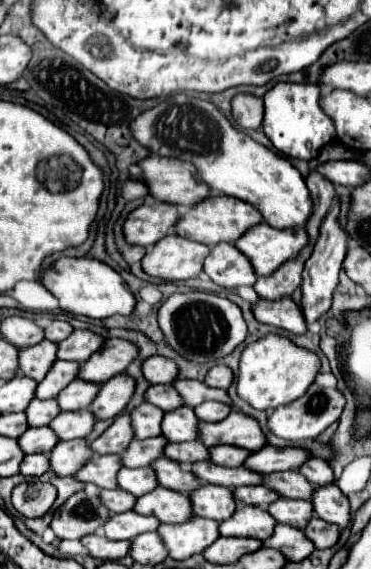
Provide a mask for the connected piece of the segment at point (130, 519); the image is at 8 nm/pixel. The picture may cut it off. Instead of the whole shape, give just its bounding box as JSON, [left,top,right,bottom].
[103,510,157,540]

